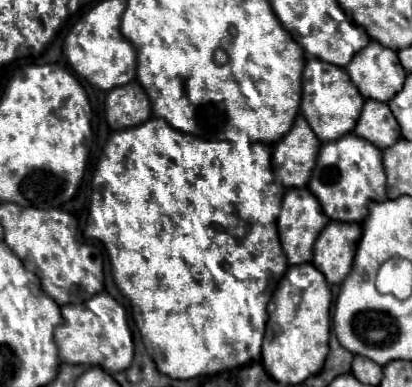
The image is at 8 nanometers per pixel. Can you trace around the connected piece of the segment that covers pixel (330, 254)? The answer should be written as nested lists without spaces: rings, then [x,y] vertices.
[[[331,221],[319,235],[313,247],[313,265],[325,273],[329,283],[341,283],[357,251],[361,239],[361,223]]]

